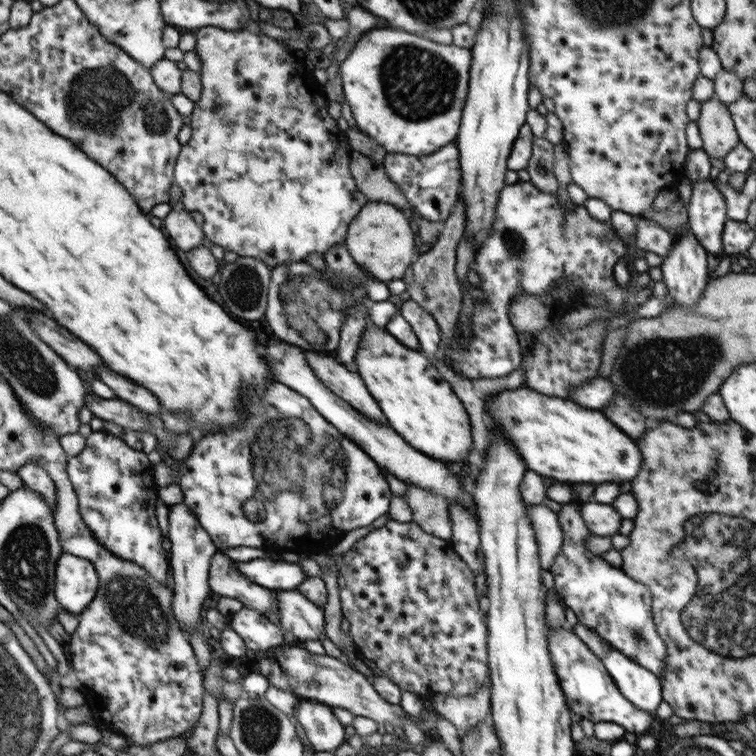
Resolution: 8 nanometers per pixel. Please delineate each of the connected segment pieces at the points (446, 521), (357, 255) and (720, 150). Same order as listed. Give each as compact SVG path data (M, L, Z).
M405 482L407 489L405 492L404 499L412 509L413 521L422 527L424 532L430 533L431 535L437 536L438 538L448 540L451 538L451 526L452 521L450 520L450 515L448 512L450 502L445 498L445 496L438 496L423 488L423 486L418 486L417 484L411 484L411 482Z
M368 202L348 226L346 248L351 258L364 267L378 281L402 279L406 270L417 257L414 250L414 232L410 227L409 214L385 202Z
M717 97L702 103L697 123L703 140L702 149L719 161L723 161L740 141L727 105Z

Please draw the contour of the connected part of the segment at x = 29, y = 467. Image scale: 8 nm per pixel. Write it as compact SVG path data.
M25 462L20 469L17 471L18 477L22 479L23 488L27 488L28 490L33 490L33 492L37 492L43 496L43 499L51 506L51 510L54 510L54 518L55 518L55 511L57 508L57 490L55 487L55 482L46 473L46 470L42 468L37 462Z

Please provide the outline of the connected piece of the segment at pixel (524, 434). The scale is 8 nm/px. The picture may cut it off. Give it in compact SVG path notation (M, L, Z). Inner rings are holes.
M518 387L514 390L502 390L492 395L485 402L485 410L493 416L499 430L505 438L514 445L522 457L528 471L538 473L563 483L624 483L638 476L643 465L642 455L636 439L622 432L600 410L584 408L570 398L546 396L528 387Z

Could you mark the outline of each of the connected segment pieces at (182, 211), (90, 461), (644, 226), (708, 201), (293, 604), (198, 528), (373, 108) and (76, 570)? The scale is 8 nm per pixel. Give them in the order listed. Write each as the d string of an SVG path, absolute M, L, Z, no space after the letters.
M183 207L173 208L163 220L163 231L174 240L174 244L182 250L191 251L202 245L205 232L192 220L190 212Z
M105 430L94 431L85 439L84 449L76 456L68 457L67 474L77 494L78 512L98 542L122 560L129 560L144 568L154 580L166 584L170 566L162 546L162 533L156 516L158 486L153 480L153 466L148 461L148 455L126 446L123 436L114 436Z
M643 214L635 215L634 223L636 223L636 236L633 249L636 253L646 251L661 258L666 258L670 254L669 250L676 238L671 237L660 224L644 218Z
M702 179L691 182L691 187L690 203L686 210L692 234L709 255L716 256L723 249L723 226L728 222L726 202L712 181Z
M275 591L280 625L303 642L325 634L325 613L300 591Z
M185 502L169 505L169 533L171 547L171 565L173 566L173 603L171 606L173 615L177 617L178 624L184 632L194 632L201 628L202 602L210 592L209 570L212 555L219 550L212 542L210 535L198 522L193 512Z
M382 28L371 29L363 34L356 42L353 49L342 61L339 66L343 82L343 90L345 101L350 106L353 117L355 118L358 130L366 133L376 143L381 144L387 152L399 152L412 156L429 155L436 152L439 148L446 146L448 143L454 143L457 140L461 116L467 97L469 87L469 70L472 62L471 49L458 47L452 43L451 45L442 45L432 41L427 37L402 32L402 30L382 30Z
M62 553L56 568L55 595L62 608L79 615L94 600L99 578L91 560Z

